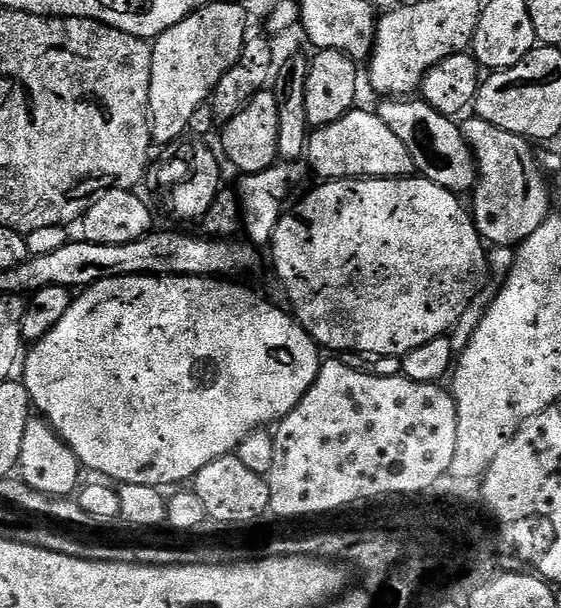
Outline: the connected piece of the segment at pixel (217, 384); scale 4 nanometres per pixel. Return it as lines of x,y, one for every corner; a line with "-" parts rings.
137,274
136,276
124,276
123,278
102,278
98,282
92,283
91,286
85,287
81,291
82,294
73,299
68,308
68,312
64,312
64,317
60,319
60,324
56,324
56,328
52,328
52,332
45,334
39,342
33,343
29,347
28,353
24,358
24,369
21,371
21,381
25,382
33,409
37,411
41,417
50,423
50,427
63,438
64,441
72,448
72,452
78,457
79,463
83,467
86,466
90,470
95,470
95,475
101,476
103,479
109,480
114,484
144,484
145,486
156,486
159,488
167,488
166,486
177,487
179,484
189,483
200,472
200,468
204,468
204,464
212,464
212,460
224,457
225,454
232,454
237,451
238,445
246,439
248,435
263,428
273,427
288,416
288,412
292,412
292,408
296,408
296,404
300,404
300,400
308,392
308,388
312,388
312,384
316,380
318,370
322,367
324,358
320,356
320,347
310,333
308,333
302,325
299,324
293,313
281,310
278,306
273,306
266,298
261,298
254,290
249,290
246,286
233,286
233,281
219,280
214,276
155,276
153,274

